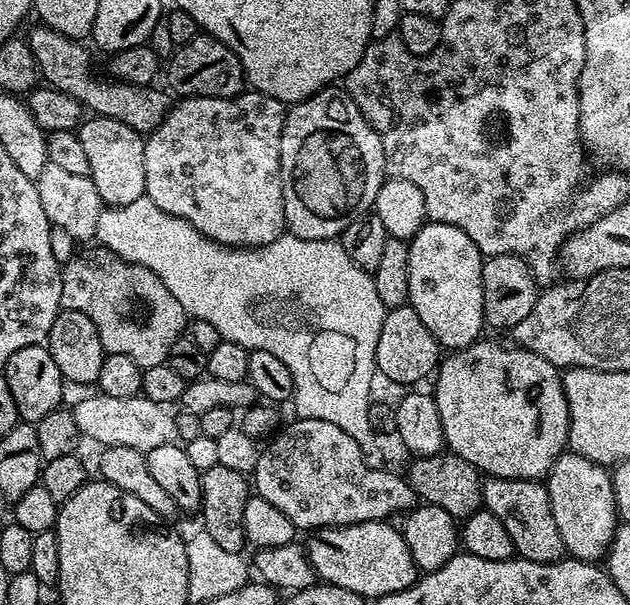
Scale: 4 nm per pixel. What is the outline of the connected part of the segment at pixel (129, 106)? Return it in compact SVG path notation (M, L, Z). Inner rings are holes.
M39 24L36 27L31 38L29 37L29 45L39 65L42 81L52 90L60 90L73 96L92 115L121 120L121 124L129 124L129 128L144 136L162 124L163 117L173 105L172 99L167 99L166 89L155 90L154 85L141 86L138 82L124 82L110 76L98 78L91 67L91 58L83 47L86 45L80 44L74 38L61 36L61 32L53 32L48 26Z

